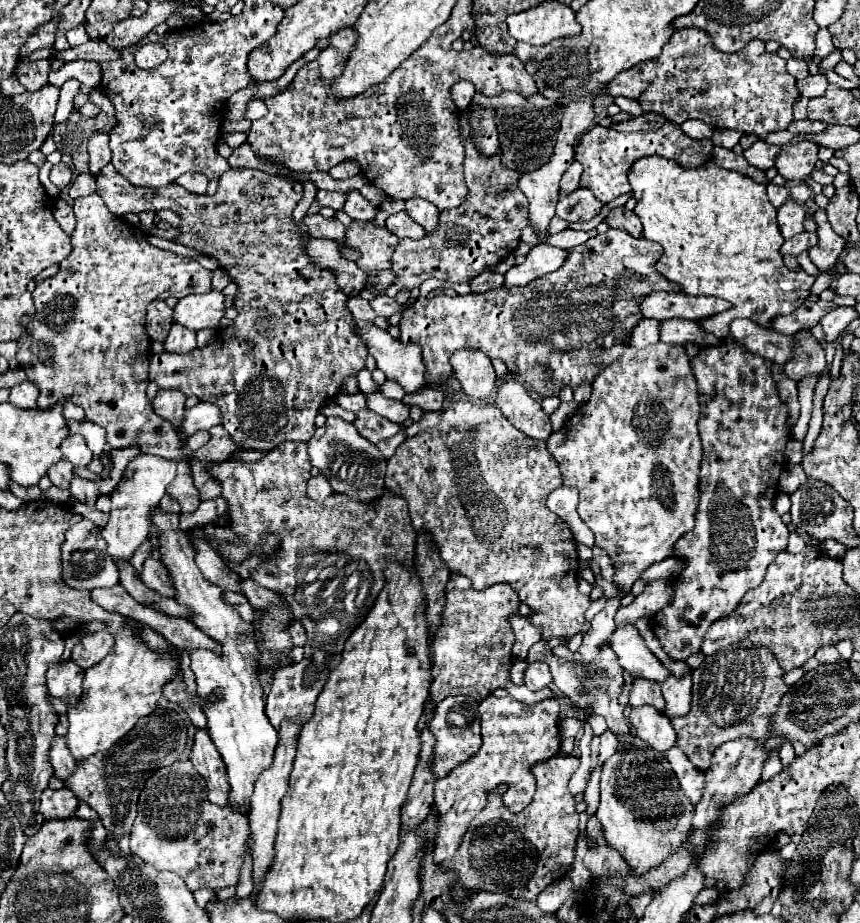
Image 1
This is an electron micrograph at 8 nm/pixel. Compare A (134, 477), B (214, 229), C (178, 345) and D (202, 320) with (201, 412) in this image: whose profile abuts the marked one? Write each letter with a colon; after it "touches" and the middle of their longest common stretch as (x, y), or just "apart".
A: apart
B: touches (217, 407)
C: apart
D: apart

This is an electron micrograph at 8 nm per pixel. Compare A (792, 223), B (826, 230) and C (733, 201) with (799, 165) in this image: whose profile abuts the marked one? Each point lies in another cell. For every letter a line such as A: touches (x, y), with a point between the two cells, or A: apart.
A: apart
B: apart
C: apart

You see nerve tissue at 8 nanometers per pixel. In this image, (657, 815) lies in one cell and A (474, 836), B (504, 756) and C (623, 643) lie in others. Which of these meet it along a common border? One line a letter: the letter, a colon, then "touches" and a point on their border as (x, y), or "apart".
A: apart
B: apart
C: apart

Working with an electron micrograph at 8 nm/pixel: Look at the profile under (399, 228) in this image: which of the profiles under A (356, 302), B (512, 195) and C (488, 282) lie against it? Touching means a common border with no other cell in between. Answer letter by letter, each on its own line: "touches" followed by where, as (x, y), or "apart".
A: apart
B: touches (412, 237)
C: apart

